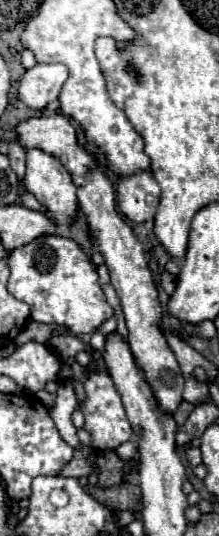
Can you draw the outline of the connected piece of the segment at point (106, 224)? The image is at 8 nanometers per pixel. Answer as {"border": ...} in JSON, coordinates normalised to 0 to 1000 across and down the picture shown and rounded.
{"border":[[[283,213],[137,220],[137,224],[100,228],[73,239],[73,246],[82,246],[82,261],[110,276],[183,276],[183,280],[237,287],[320,321],[329,340],[356,354],[347,358],[356,381],[365,381],[374,396],[393,399],[402,422],[429,429],[438,459],[484,485],[475,493],[493,496],[511,534],[548,556],[548,571],[557,571],[566,597],[584,608],[584,638],[594,638],[594,653],[612,660],[621,683],[648,694],[658,709],[685,716],[731,765],[749,765],[758,772],[795,772],[831,750],[840,705],[831,705],[813,672],[804,672],[795,657],[776,653],[758,627],[740,619],[740,608],[731,608],[740,604],[740,567],[731,567],[721,541],[694,522],[676,489],[658,481],[658,466],[648,466],[639,451],[621,448],[621,440],[603,437],[594,422],[530,396],[521,347],[511,347],[502,332],[457,317],[438,291],[356,269],[347,239]]]}

